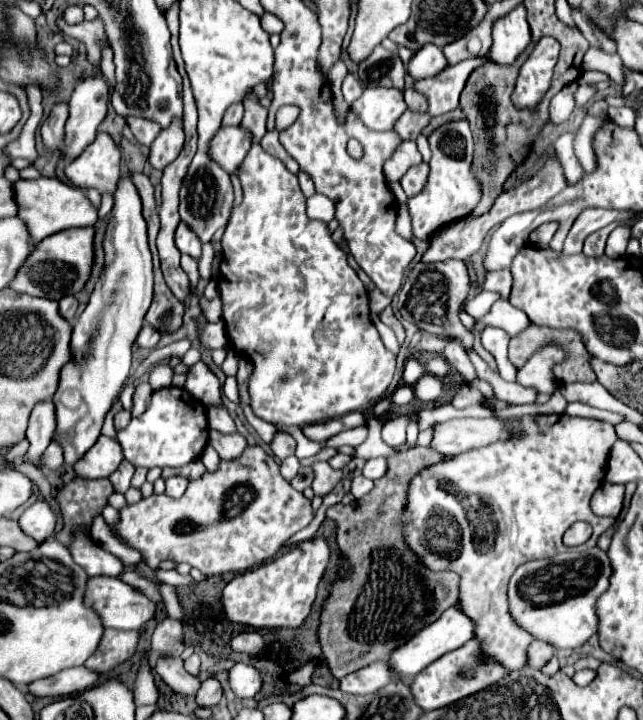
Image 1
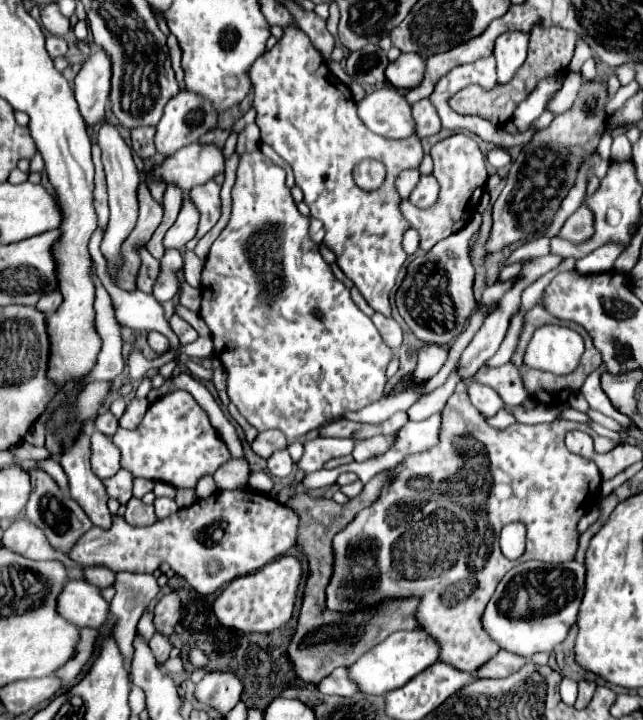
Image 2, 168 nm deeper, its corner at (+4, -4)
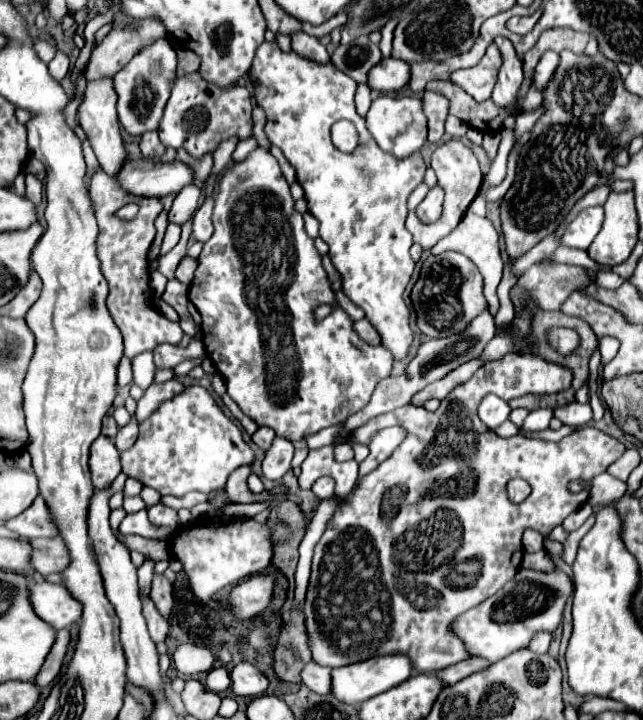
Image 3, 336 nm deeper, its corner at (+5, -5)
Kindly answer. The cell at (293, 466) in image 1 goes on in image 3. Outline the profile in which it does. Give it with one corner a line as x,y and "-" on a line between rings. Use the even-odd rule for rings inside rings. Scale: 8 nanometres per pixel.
275,438
271,448
267,450
263,458
263,476
267,480
281,480
291,470
291,458
293,458
293,444
285,438

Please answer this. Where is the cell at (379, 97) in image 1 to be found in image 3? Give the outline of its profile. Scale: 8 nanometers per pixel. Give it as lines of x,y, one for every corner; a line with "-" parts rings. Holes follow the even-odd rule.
383,94
373,100
365,120
367,120
367,130
371,132
373,140
379,144
379,148
397,158
405,158
405,156
413,154
427,140
427,118
421,110
421,100
415,96
391,98
391,96

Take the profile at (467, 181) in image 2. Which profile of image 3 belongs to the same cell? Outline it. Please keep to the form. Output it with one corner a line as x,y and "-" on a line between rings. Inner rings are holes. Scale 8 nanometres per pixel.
451,138
447,142
443,142
441,146
435,148
435,152
431,154
431,168
437,174
437,182
439,186
445,190
445,202
443,202
443,214
437,222
433,224
423,224
417,217
415,211
410,211
406,219
406,228
413,234
413,242
421,244
423,250
431,250
441,238
445,238
447,234
451,234
455,230
455,226
461,222
463,214
467,212
469,204
475,200
481,182
483,182
483,174
479,170
479,162
473,156
473,152
457,138

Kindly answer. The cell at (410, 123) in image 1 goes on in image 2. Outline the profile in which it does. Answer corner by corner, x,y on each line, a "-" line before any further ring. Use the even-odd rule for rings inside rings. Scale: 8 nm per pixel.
428,97
424,101
416,101
412,109
414,109
414,119
416,119
416,135
420,139
436,135
440,131
440,117

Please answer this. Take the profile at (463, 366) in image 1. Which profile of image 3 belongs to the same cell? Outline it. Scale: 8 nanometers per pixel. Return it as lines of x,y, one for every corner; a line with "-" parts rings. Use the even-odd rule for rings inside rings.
487,394
479,404
479,418
491,430
495,430
501,422
505,422
509,418
509,412
511,412
509,404
493,394

